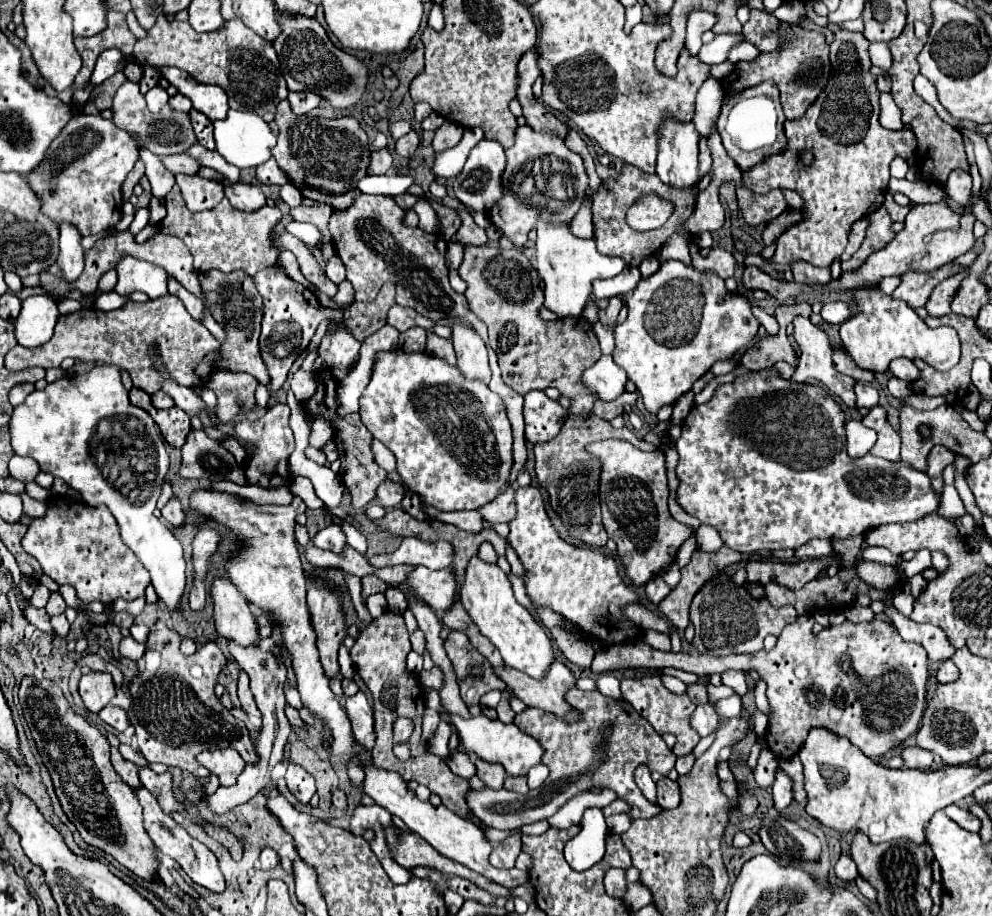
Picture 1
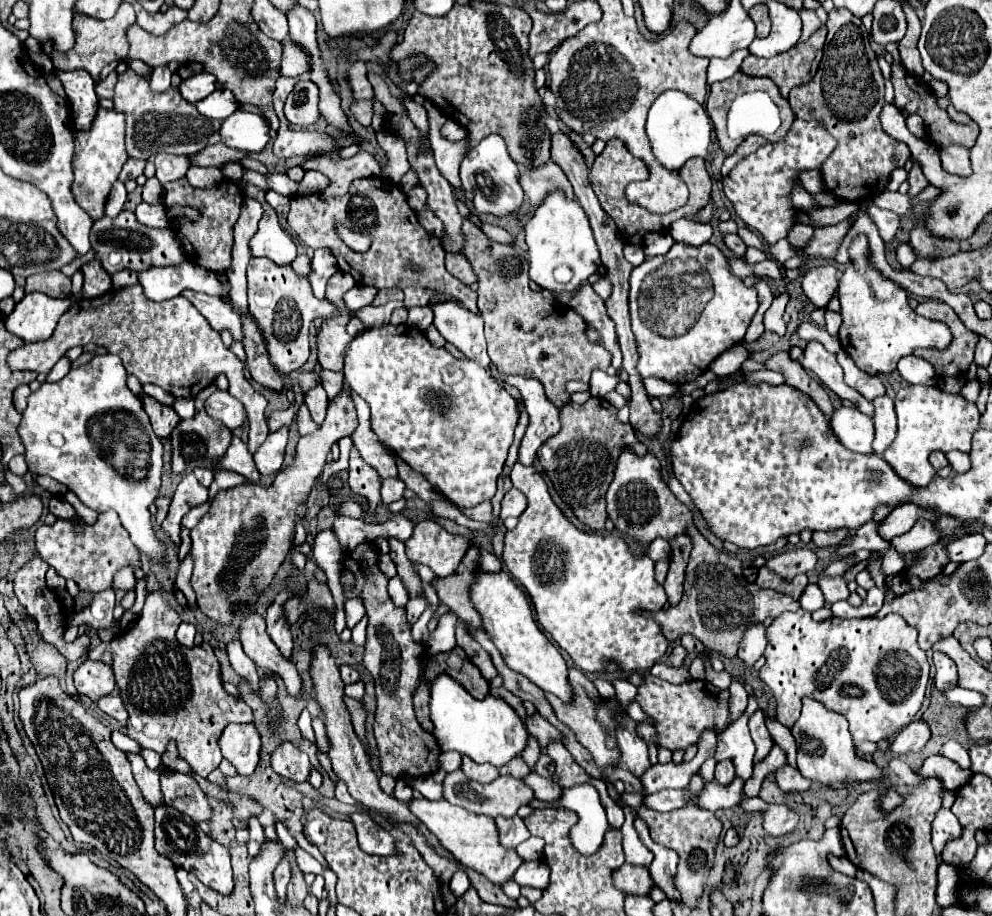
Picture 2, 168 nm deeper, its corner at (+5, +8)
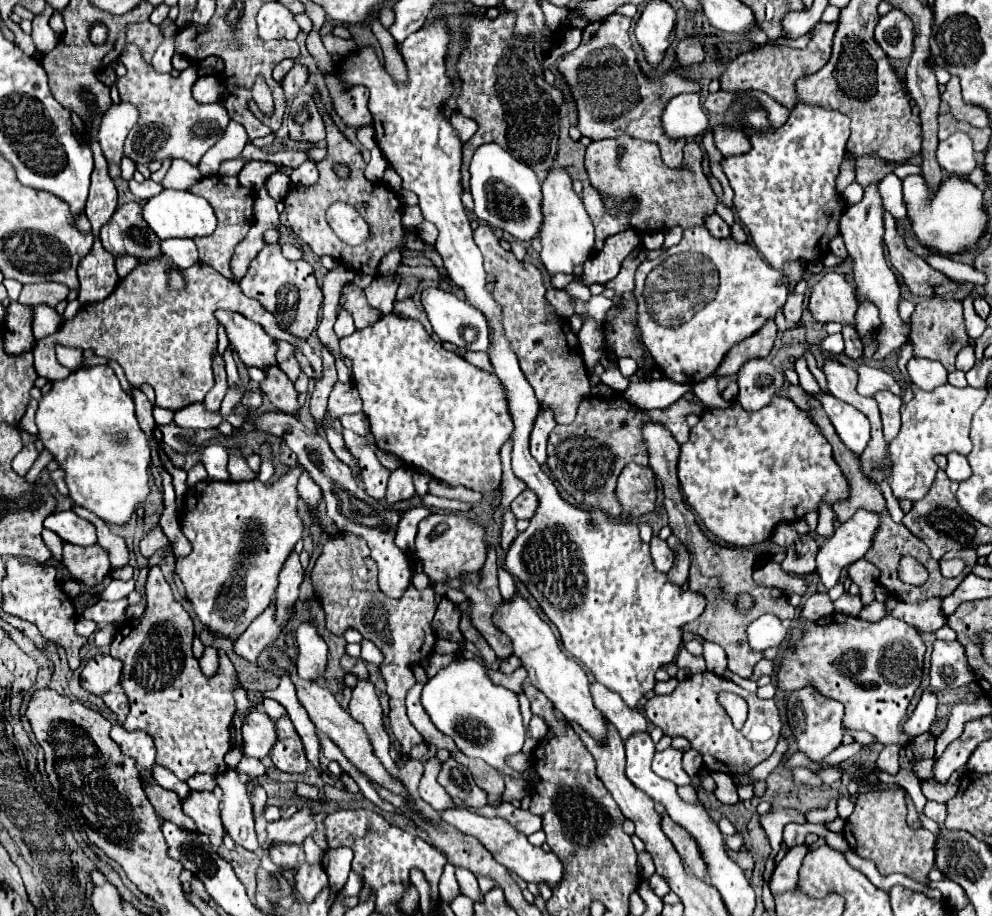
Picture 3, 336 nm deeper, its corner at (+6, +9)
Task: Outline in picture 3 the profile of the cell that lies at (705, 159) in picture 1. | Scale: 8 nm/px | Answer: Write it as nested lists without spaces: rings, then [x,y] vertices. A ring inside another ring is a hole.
[[[618,136],[618,138],[610,138],[610,140],[590,142],[590,146],[586,150],[586,170],[588,170],[590,184],[604,194],[606,208],[616,208],[618,202],[622,202],[630,196],[638,198],[640,204],[638,204],[636,212],[632,214],[632,226],[640,232],[646,232],[646,230],[664,232],[664,230],[670,230],[674,226],[692,228],[692,226],[704,224],[704,216],[712,214],[716,204],[718,204],[716,192],[712,190],[708,178],[702,172],[702,148],[694,140],[688,140],[688,144],[684,146],[684,164],[680,168],[668,168],[660,160],[660,148],[652,142],[646,142],[646,140]]]

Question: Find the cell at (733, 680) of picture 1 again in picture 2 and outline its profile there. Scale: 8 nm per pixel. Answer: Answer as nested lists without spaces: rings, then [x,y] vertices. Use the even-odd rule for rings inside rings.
[[[753,625],[745,631],[741,643],[739,643],[739,651],[737,651],[737,659],[743,663],[745,669],[751,669],[753,663],[763,655],[767,645],[767,637],[765,637],[765,627],[763,625]]]

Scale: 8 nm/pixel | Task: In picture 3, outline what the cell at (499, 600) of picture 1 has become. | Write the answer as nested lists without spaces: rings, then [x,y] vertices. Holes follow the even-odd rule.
[[[516,594],[512,602],[502,602],[502,606],[494,614],[494,624],[512,640],[514,654],[528,670],[532,686],[536,686],[554,704],[554,708],[564,714],[568,722],[580,724],[596,742],[604,742],[608,734],[606,720],[602,712],[594,706],[586,672],[576,660],[564,654],[564,650],[560,648],[560,640],[554,636],[552,628],[538,616],[538,612],[528,604],[528,600]]]

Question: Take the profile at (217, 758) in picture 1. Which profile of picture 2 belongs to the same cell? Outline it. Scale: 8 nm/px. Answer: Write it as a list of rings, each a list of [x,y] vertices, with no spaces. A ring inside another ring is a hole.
[[[253,723],[225,727],[223,735],[219,737],[219,747],[221,755],[237,769],[239,775],[251,775],[255,771],[261,741]]]

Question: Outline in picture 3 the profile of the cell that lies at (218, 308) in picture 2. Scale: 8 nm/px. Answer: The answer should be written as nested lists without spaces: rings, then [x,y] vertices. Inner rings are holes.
[[[218,310],[216,318],[226,328],[232,348],[238,352],[238,356],[246,366],[256,366],[260,370],[266,370],[278,364],[276,340],[272,340],[264,332],[264,328],[260,328],[260,324],[230,310]]]

